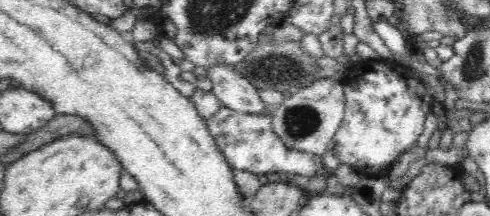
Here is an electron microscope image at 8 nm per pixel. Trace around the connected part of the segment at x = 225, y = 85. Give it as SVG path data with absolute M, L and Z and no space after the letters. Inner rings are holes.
M218 64L207 70L212 91L224 106L243 114L272 116L261 101L258 89L234 69L234 64Z

